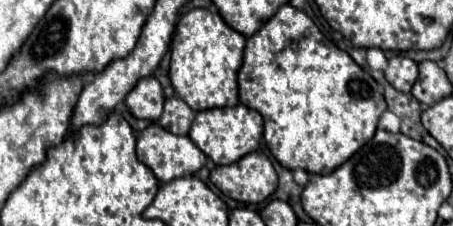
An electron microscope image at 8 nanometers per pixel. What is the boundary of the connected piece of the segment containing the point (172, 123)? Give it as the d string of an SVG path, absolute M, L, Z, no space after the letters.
M170 97L164 103L164 111L158 119L158 123L162 125L162 129L174 133L174 135L186 135L192 121L194 121L194 111L178 97Z

